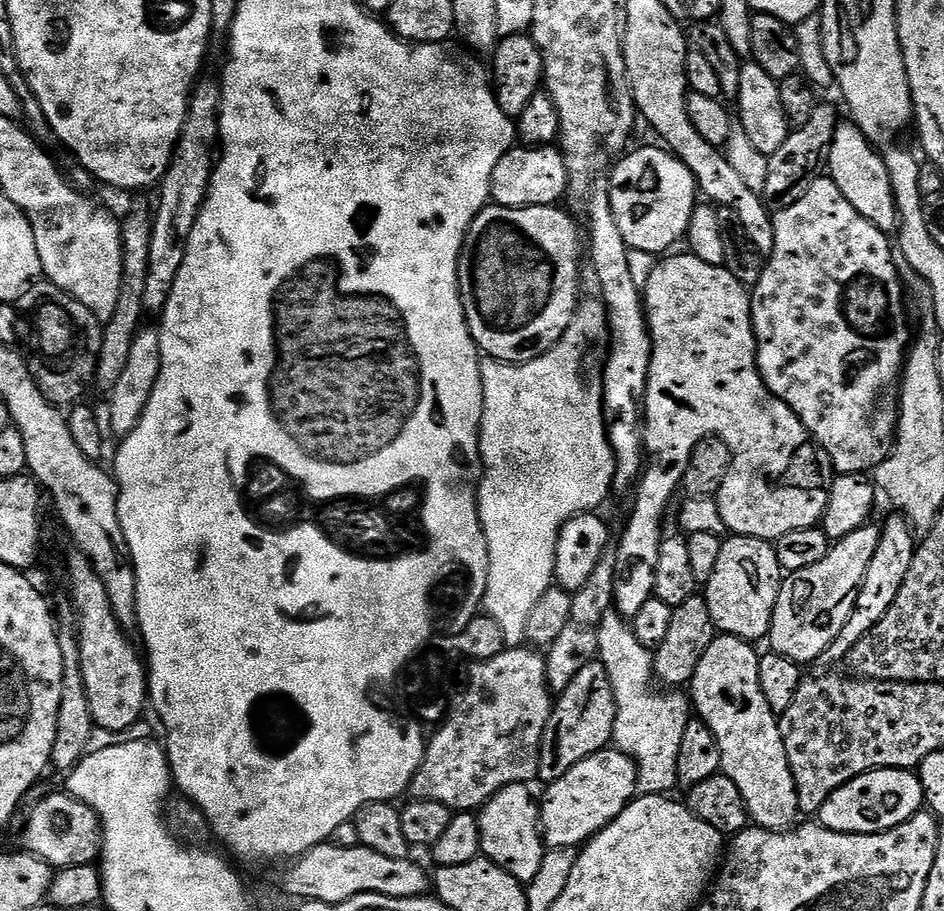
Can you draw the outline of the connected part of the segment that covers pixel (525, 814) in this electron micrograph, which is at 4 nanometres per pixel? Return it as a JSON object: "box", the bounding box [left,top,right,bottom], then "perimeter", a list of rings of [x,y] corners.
{"box":[478,784,546,886],"perimeter":[[[511,784],[506,786],[494,793],[478,812],[481,853],[498,866],[502,866],[502,870],[506,870],[506,874],[518,878],[518,882],[525,886],[531,885],[531,880],[539,874],[540,867],[544,864],[544,852],[546,853],[540,822],[541,801],[537,797],[536,800],[532,797],[530,789],[531,787],[528,784]]]}

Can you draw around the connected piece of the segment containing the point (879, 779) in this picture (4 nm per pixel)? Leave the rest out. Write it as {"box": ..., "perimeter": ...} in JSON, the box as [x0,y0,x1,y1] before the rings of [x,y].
{"box":[818,768,924,836],"perimeter":[[[879,768],[862,774],[846,786],[834,790],[822,805],[818,820],[829,832],[856,832],[865,836],[871,832],[889,832],[921,811],[924,791],[919,775],[907,768]]]}

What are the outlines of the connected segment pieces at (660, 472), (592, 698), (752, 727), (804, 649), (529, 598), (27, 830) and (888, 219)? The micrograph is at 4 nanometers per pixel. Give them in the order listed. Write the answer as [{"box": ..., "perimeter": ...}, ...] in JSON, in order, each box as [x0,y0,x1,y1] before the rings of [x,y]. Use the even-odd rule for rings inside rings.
[{"box":[614,254,834,618],"perimeter":[[[668,254],[663,257],[657,263],[656,268],[650,274],[650,278],[642,285],[642,295],[644,297],[644,311],[648,318],[648,331],[652,333],[652,361],[650,362],[650,366],[648,367],[648,389],[646,390],[646,394],[644,395],[644,399],[642,401],[644,406],[644,419],[646,421],[646,431],[644,434],[644,443],[646,445],[646,467],[638,481],[638,489],[635,491],[636,495],[636,502],[634,504],[634,508],[632,510],[632,514],[628,518],[628,525],[624,528],[624,533],[620,536],[620,545],[614,548],[616,553],[616,585],[614,586],[614,608],[615,611],[619,612],[621,616],[625,618],[631,618],[638,614],[638,610],[642,610],[642,605],[650,599],[653,599],[654,596],[654,574],[658,570],[658,550],[660,549],[660,542],[662,539],[662,533],[665,531],[664,528],[664,515],[668,512],[668,503],[672,500],[672,495],[675,492],[678,492],[678,489],[683,485],[684,482],[684,475],[686,474],[686,466],[688,465],[688,459],[690,458],[690,454],[694,450],[694,446],[698,446],[698,442],[702,442],[702,438],[706,438],[713,430],[715,435],[723,436],[724,441],[732,447],[732,465],[730,466],[730,470],[726,474],[726,482],[722,482],[722,486],[720,487],[720,491],[718,493],[718,503],[720,506],[720,513],[722,514],[722,522],[724,523],[725,529],[733,536],[753,536],[754,538],[758,538],[759,540],[766,540],[769,542],[775,542],[780,539],[781,536],[785,536],[786,534],[790,534],[794,530],[802,530],[803,528],[814,528],[817,527],[824,519],[824,511],[826,510],[826,506],[828,505],[828,490],[832,486],[832,482],[834,479],[834,469],[832,463],[830,462],[830,458],[826,454],[826,450],[822,450],[819,444],[813,440],[810,433],[808,433],[804,427],[802,426],[802,422],[799,418],[797,418],[791,410],[781,402],[779,398],[774,395],[764,384],[763,378],[760,377],[760,367],[756,364],[756,335],[754,334],[754,330],[752,329],[752,297],[750,295],[749,289],[745,288],[744,285],[738,282],[738,278],[734,278],[734,274],[730,274],[727,268],[719,265],[719,264],[711,264],[710,262],[702,262],[702,258],[698,258],[697,256],[693,256],[691,254],[685,254],[685,256],[672,256],[676,254]],[[676,368],[692,368],[693,376],[692,376],[692,392],[696,396],[672,396],[676,392]],[[700,400],[712,400],[712,417],[708,420],[708,408],[704,404],[700,404]]]},{"box":[539,662,616,785],"perimeter":[[[593,662],[582,666],[578,674],[574,674],[574,682],[559,693],[550,718],[546,722],[546,730],[540,743],[539,779],[550,785],[566,770],[578,766],[595,752],[603,752],[613,743],[612,731],[616,721],[616,699],[610,678],[606,674],[606,666]]]},{"box":[690,634,801,832],"perimeter":[[[717,634],[710,642],[706,654],[702,654],[698,670],[694,670],[694,678],[690,685],[690,704],[700,721],[710,726],[720,747],[720,772],[728,776],[730,782],[734,782],[734,786],[738,786],[751,823],[757,828],[769,828],[771,832],[778,832],[791,829],[797,823],[796,816],[801,815],[801,810],[798,806],[798,794],[790,762],[786,758],[786,746],[780,733],[777,713],[770,710],[766,694],[762,694],[761,653],[755,652],[752,648],[755,647],[742,638]]]},{"box":[770,527,880,666],"perimeter":[[[872,527],[859,528],[854,534],[835,541],[814,566],[791,573],[781,583],[770,633],[771,651],[775,655],[807,666],[811,660],[819,661],[830,642],[838,638],[838,630],[846,626],[846,618],[850,618],[850,610],[854,610],[854,602],[866,578],[866,566],[870,566],[870,558],[874,558],[874,550],[878,550],[880,528]]]},{"box":[478,298,616,648],"perimeter":[[[599,298],[579,301],[576,317],[564,331],[564,337],[557,344],[552,345],[549,352],[544,352],[525,364],[502,364],[498,360],[484,358],[480,361],[480,377],[482,378],[482,394],[484,395],[484,409],[480,423],[480,458],[482,461],[482,475],[478,481],[478,507],[480,509],[480,527],[484,530],[486,546],[488,547],[488,577],[484,591],[483,611],[502,626],[502,638],[508,648],[518,648],[525,643],[526,622],[530,618],[530,610],[534,610],[538,598],[546,594],[546,590],[553,587],[556,575],[556,547],[560,531],[566,521],[573,516],[592,514],[604,504],[608,492],[613,491],[612,479],[616,473],[616,459],[608,441],[608,429],[604,427],[604,378],[602,375],[602,352],[592,348],[588,352],[588,344],[609,343],[608,311],[604,308],[604,301]]]},{"box":[23,794,102,870],"perimeter":[[[67,794],[45,795],[44,800],[31,805],[28,825],[24,828],[23,847],[42,858],[54,870],[96,864],[102,847],[100,819],[90,806],[73,800]]]},{"box":[826,123,897,234],"perimeter":[[[837,123],[832,144],[828,147],[826,172],[838,190],[842,190],[842,198],[846,198],[846,202],[850,202],[850,206],[854,206],[854,210],[866,218],[866,222],[878,226],[878,230],[885,234],[897,231],[896,195],[890,186],[886,162],[883,155],[864,137],[857,124]]]}]

